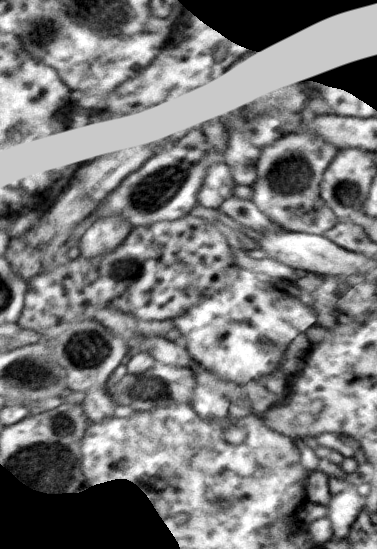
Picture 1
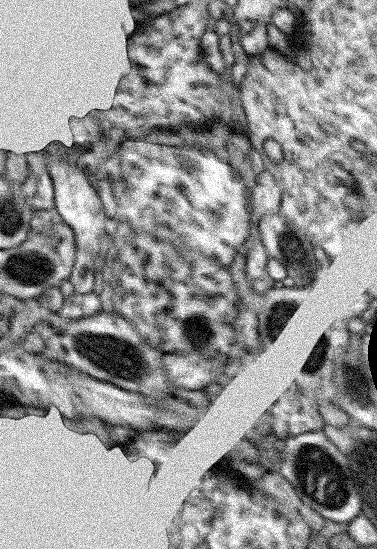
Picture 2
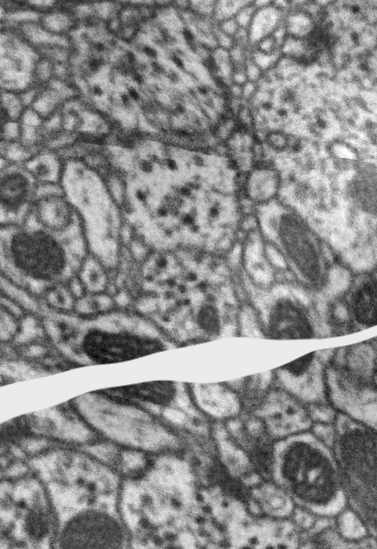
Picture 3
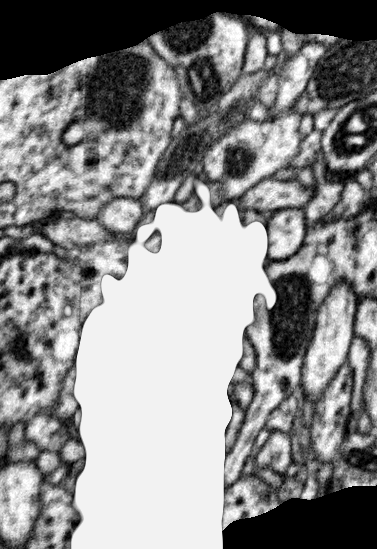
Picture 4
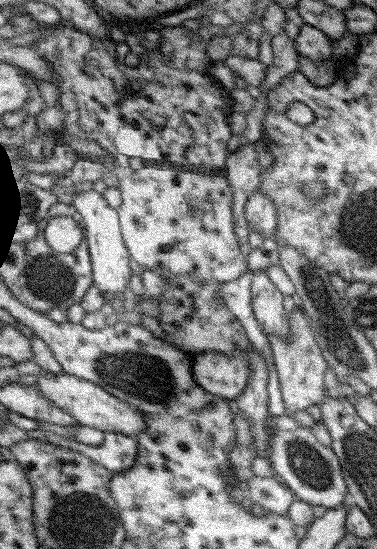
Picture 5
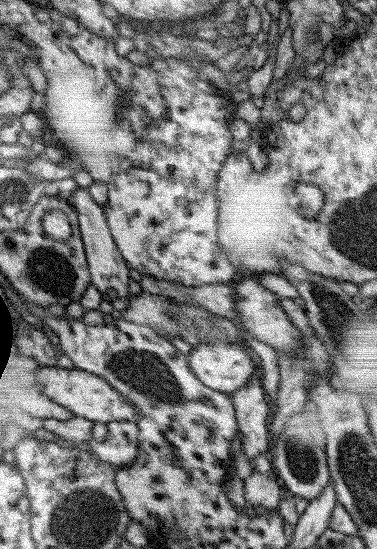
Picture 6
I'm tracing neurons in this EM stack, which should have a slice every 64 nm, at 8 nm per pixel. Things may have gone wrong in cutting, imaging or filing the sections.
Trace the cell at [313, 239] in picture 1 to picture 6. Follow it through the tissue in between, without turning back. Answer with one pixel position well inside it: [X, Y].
[109, 272]

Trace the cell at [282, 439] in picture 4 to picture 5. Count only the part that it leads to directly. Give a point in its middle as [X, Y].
[9, 342]

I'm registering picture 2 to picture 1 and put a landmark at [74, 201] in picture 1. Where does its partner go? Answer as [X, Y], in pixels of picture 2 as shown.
[171, 415]

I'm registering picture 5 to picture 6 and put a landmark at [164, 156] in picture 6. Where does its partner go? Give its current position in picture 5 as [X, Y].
[173, 153]

